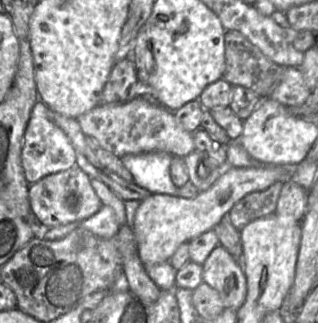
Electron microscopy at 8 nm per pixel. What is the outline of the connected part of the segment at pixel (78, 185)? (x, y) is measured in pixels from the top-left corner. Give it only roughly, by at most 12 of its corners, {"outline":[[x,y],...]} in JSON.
{"outline":[[77,165],[29,186],[43,228],[81,222],[103,206]]}

